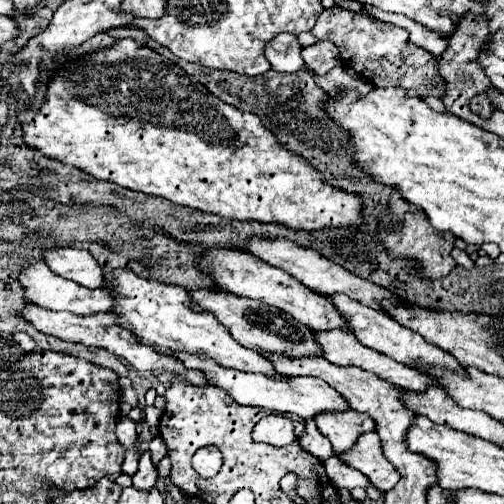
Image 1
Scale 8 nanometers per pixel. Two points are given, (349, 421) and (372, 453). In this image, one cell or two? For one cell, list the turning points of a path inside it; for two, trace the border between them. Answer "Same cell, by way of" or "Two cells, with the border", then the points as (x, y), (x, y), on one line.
Two cells, with the border (339, 456), (340, 454), (346, 453), (349, 449), (351, 449), (352, 446), (355, 446), (357, 439), (359, 439), (360, 437), (360, 434), (376, 432)

